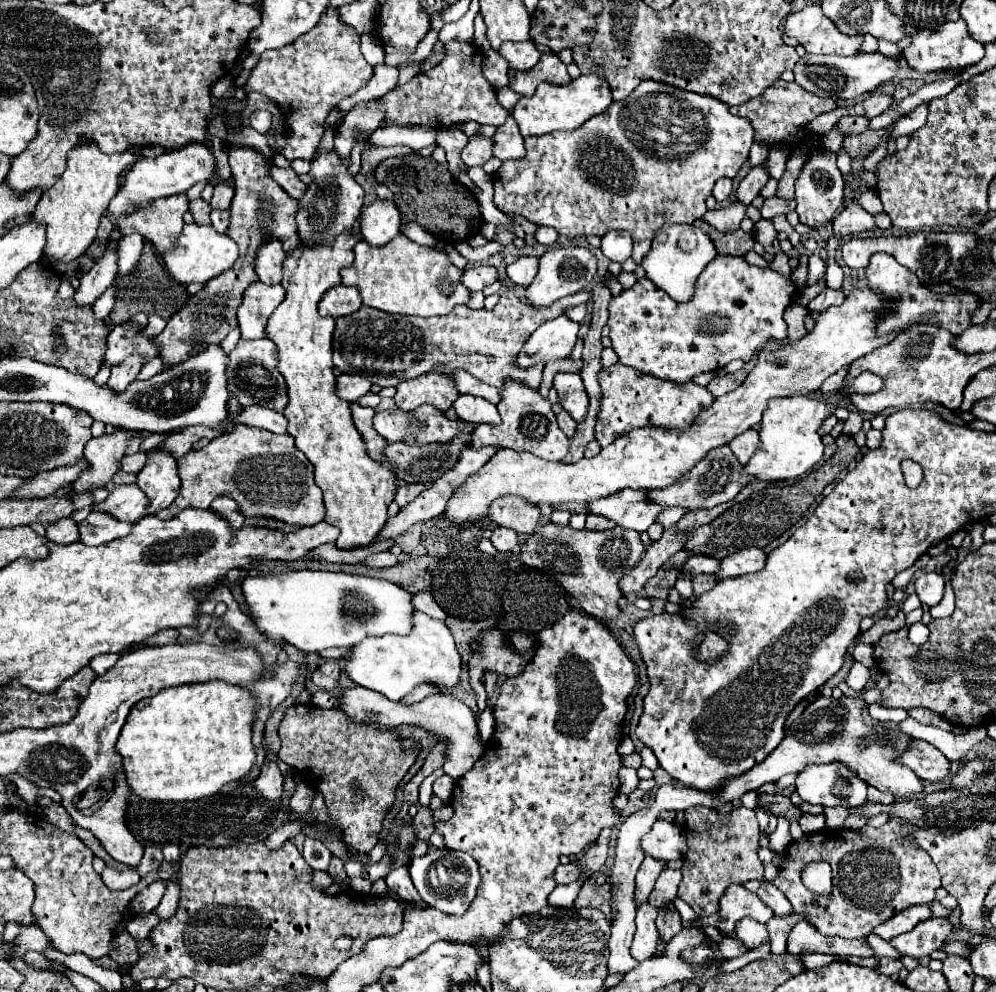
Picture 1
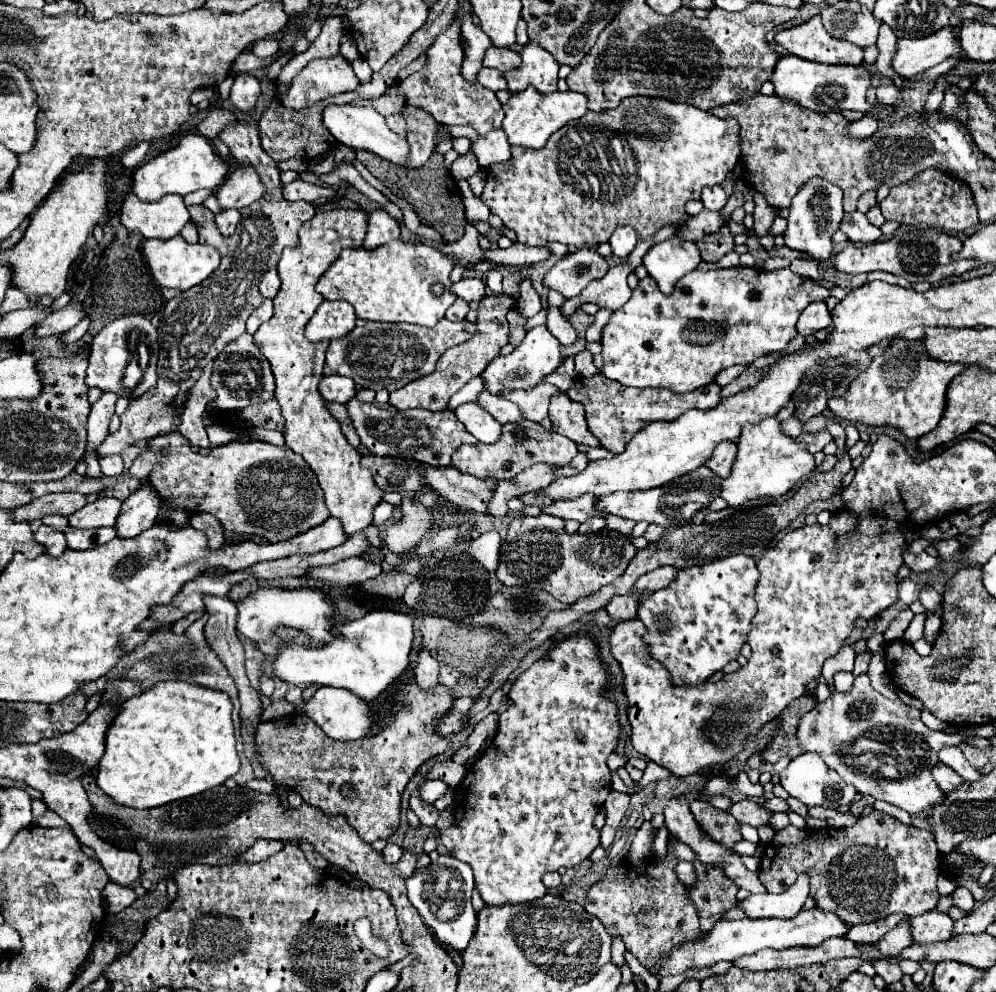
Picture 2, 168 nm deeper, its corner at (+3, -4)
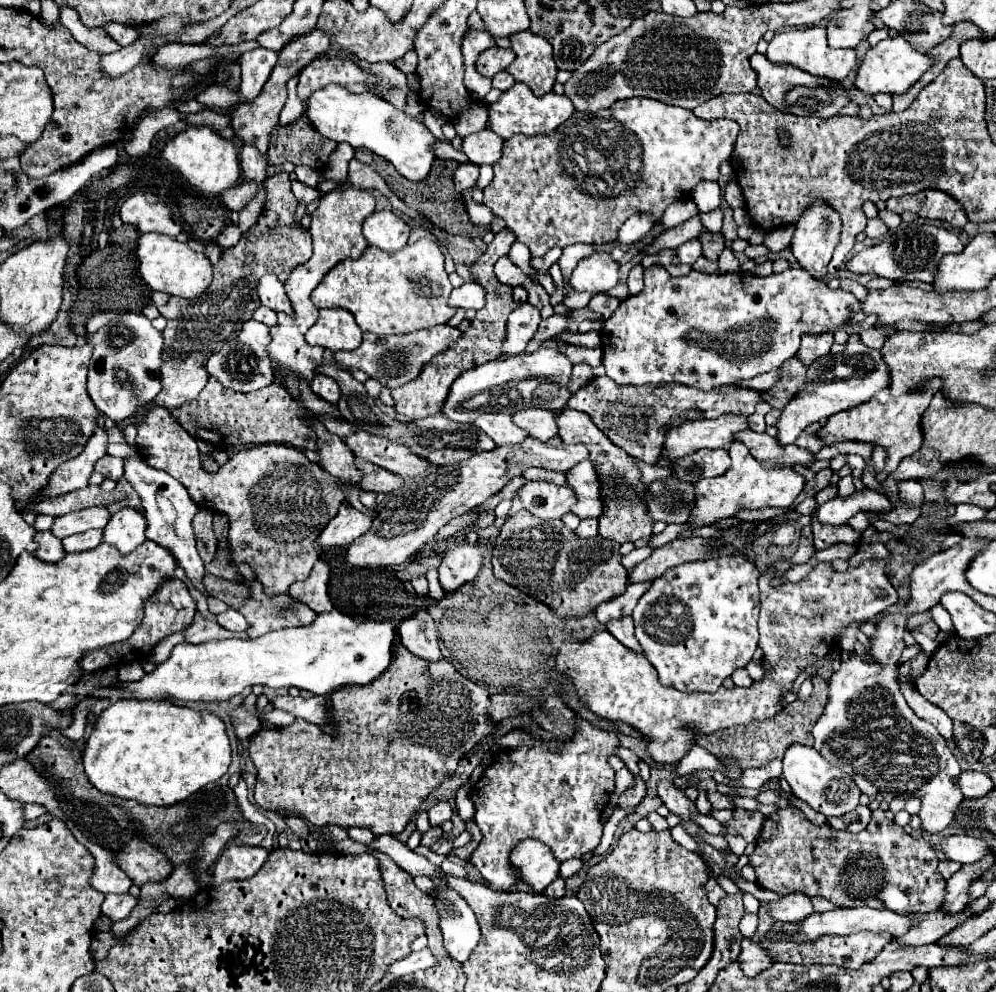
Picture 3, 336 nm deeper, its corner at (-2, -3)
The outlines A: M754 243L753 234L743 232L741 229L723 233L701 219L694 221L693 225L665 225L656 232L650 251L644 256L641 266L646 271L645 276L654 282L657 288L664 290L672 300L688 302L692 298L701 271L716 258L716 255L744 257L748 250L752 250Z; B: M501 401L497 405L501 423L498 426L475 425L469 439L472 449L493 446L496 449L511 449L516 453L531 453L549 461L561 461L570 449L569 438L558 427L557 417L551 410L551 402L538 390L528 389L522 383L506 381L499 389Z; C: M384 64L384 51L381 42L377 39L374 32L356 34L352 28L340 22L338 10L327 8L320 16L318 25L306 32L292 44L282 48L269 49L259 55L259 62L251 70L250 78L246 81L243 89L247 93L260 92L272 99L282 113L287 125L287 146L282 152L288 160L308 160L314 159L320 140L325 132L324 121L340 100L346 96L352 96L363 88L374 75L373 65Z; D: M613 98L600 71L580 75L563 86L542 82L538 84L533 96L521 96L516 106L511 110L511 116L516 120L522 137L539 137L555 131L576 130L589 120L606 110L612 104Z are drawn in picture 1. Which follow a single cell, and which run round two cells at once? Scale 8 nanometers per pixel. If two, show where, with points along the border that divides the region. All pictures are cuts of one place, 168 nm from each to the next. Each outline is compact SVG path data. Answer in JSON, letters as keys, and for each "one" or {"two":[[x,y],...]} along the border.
{"A":{"two":[[693,225],[696,225],[709,238],[717,254]]},"B":"one","C":{"two":[[361,35],[359,38],[361,54],[372,65]]},"D":"one"}

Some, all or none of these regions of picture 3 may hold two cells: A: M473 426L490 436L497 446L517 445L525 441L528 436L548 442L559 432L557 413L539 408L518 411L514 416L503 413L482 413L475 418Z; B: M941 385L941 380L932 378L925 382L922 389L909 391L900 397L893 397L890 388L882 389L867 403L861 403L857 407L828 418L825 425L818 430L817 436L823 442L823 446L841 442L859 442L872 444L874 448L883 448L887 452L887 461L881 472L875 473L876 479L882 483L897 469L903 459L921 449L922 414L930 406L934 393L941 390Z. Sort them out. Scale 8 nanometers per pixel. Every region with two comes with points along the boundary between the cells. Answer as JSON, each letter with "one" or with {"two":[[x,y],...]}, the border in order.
{"A":{"two":[[512,416],[511,419],[529,435]]},"B":"one"}

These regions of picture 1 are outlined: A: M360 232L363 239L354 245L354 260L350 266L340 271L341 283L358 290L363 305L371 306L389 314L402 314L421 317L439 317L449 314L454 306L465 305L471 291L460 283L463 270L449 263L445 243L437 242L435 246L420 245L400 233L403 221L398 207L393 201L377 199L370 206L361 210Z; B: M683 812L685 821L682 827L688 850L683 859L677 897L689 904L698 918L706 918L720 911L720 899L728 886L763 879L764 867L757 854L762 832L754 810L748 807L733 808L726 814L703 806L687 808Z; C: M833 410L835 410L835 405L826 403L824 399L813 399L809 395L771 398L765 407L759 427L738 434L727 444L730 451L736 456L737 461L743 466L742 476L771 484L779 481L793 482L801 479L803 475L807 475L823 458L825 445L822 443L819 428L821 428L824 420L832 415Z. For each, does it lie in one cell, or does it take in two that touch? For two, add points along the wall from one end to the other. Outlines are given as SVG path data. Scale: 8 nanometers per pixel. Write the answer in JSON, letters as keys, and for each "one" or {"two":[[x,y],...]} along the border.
{"A":{"two":[[400,234],[398,233],[386,243],[378,246],[371,245],[363,239]]},"B":"one","C":{"two":[[757,429],[755,452],[744,466]]}}

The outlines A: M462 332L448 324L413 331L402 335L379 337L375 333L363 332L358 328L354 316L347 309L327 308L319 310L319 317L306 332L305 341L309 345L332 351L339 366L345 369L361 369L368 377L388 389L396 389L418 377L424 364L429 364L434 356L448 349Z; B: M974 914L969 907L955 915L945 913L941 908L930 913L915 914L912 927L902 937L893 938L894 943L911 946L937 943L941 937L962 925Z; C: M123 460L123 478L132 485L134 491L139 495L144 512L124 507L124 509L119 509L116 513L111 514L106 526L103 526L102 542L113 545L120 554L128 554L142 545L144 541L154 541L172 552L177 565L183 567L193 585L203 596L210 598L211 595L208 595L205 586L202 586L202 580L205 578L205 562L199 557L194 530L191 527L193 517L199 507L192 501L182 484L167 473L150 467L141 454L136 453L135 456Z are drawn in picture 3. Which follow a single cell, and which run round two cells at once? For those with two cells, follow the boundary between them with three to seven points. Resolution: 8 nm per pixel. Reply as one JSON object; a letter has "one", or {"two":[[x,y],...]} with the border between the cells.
{"A":{"two":[[363,332],[356,348],[338,350],[334,353]]},"B":"one","C":{"two":[[144,511],[146,526],[146,540]]}}

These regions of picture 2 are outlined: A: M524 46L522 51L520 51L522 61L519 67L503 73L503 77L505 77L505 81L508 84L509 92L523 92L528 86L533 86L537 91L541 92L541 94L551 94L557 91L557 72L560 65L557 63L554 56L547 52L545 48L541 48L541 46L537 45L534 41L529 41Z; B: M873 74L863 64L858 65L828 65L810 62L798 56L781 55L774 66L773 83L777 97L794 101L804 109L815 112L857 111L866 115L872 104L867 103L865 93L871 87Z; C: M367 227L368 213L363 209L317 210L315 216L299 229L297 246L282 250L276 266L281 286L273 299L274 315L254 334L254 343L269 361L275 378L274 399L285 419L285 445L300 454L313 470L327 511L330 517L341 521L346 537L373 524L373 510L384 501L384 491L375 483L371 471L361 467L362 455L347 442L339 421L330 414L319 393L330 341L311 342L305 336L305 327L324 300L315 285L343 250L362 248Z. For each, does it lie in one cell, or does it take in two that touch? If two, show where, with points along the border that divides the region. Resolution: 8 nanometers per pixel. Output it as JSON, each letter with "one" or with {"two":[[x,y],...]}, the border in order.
{"A":"one","B":"one","C":"one"}

